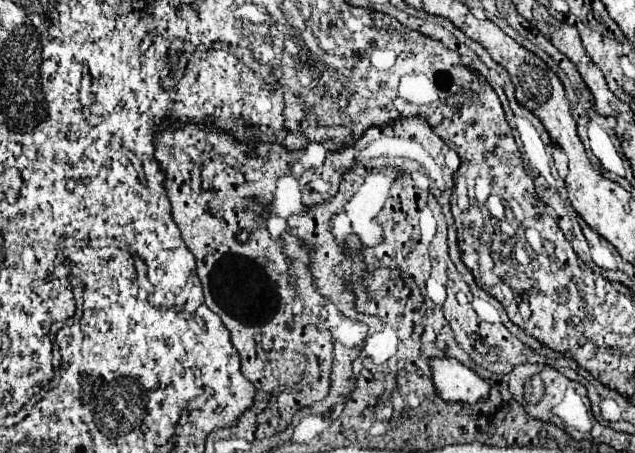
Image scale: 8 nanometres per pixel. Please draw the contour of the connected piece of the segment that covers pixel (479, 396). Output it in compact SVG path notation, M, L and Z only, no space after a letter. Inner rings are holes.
M432 357L428 361L432 383L440 399L448 403L478 403L490 395L490 385L470 367L454 357Z

